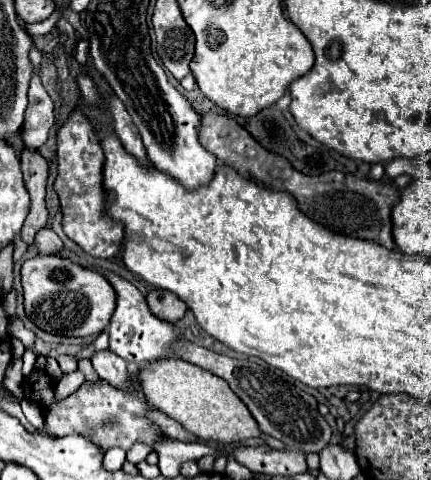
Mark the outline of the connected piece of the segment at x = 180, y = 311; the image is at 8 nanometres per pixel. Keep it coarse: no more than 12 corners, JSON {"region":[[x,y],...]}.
{"region":[[170,291],[146,295],[150,311],[168,323],[186,315],[186,303]]}

